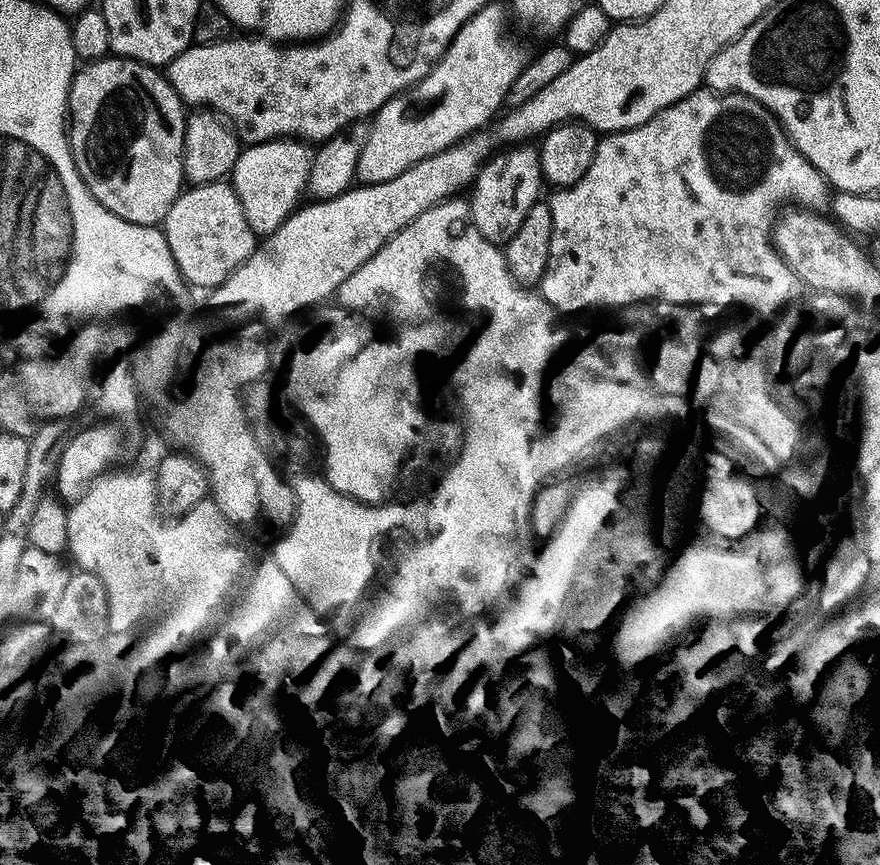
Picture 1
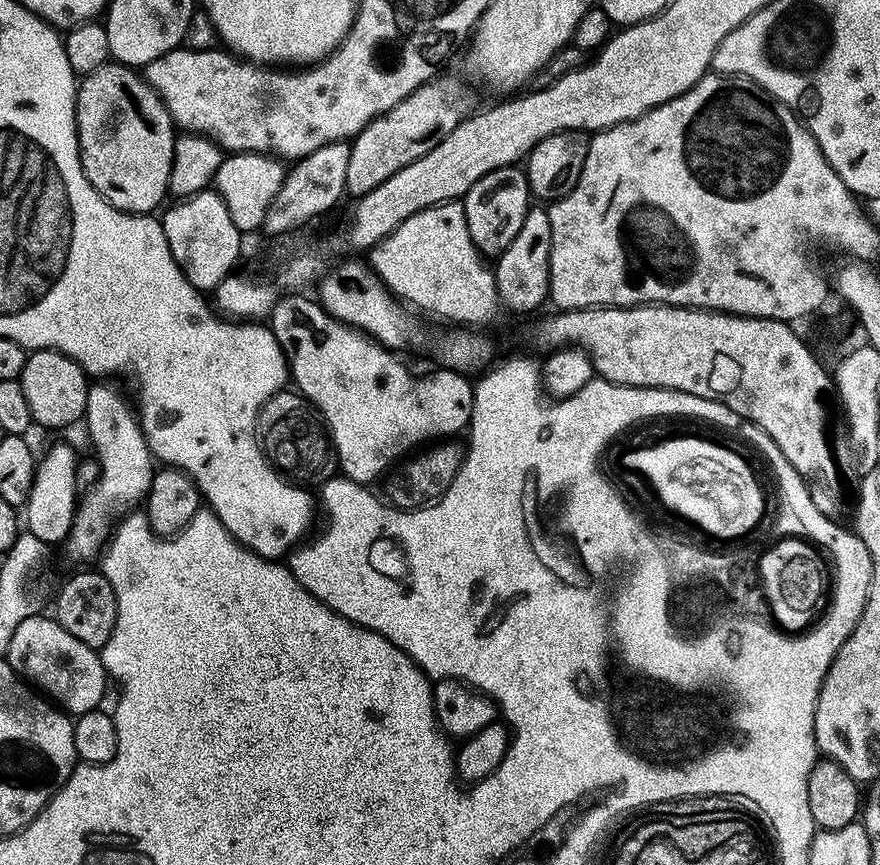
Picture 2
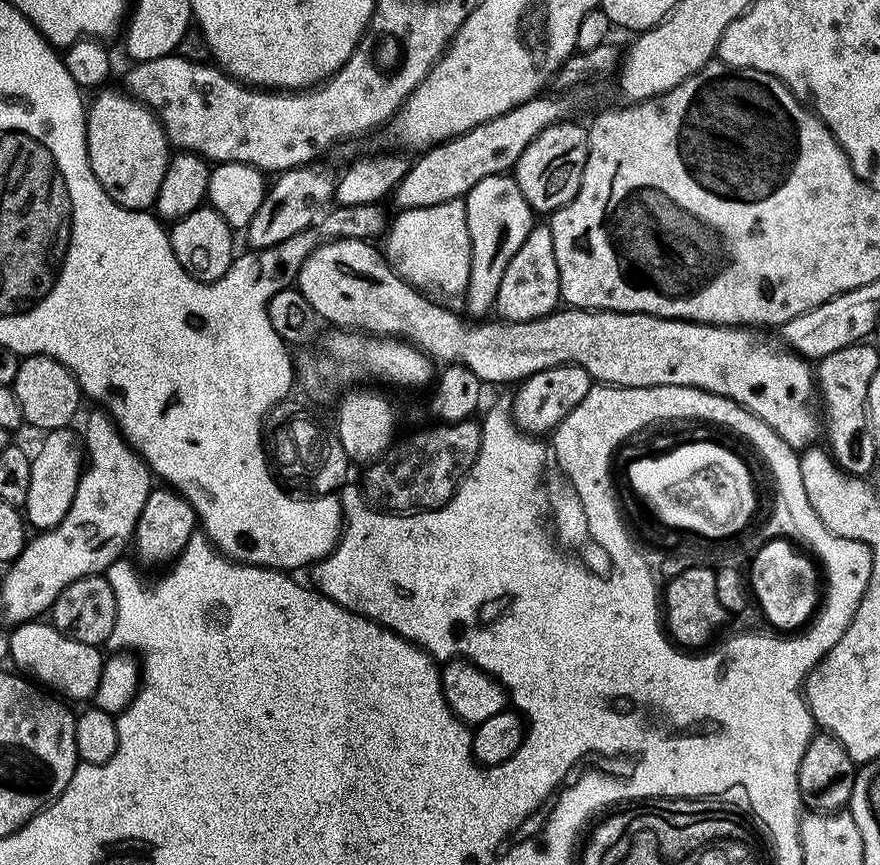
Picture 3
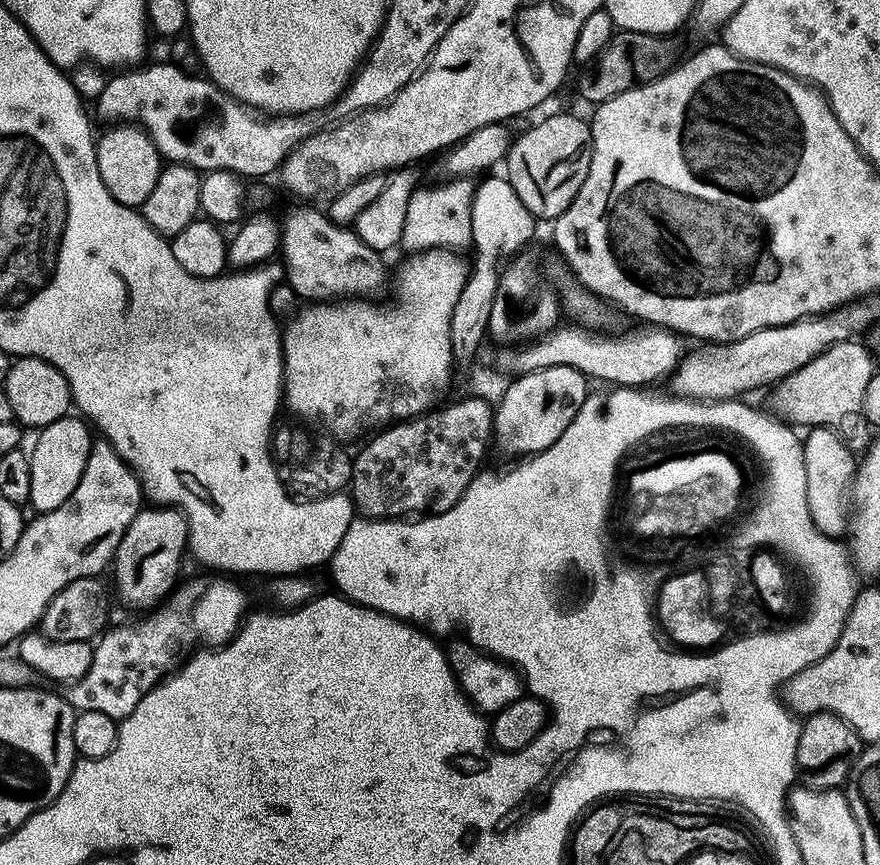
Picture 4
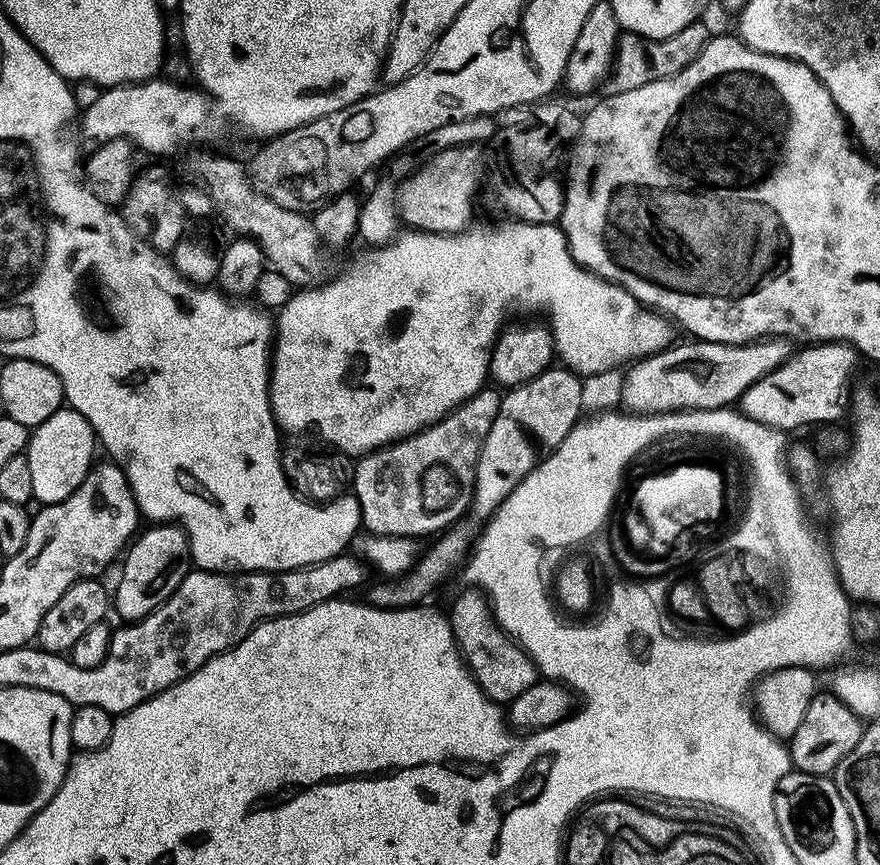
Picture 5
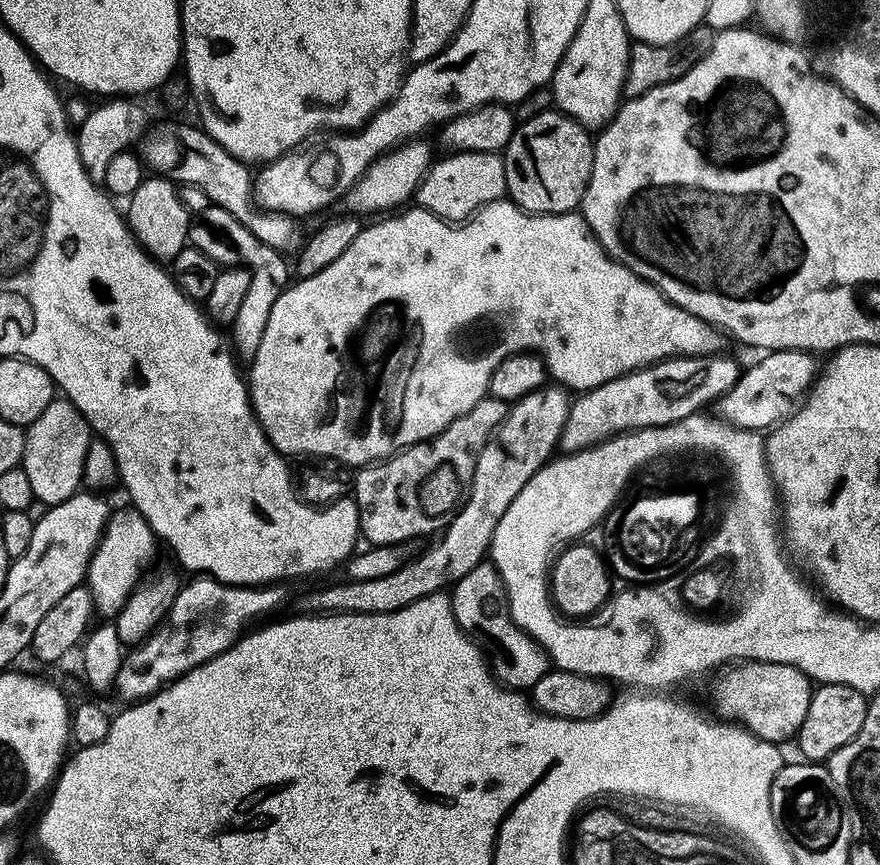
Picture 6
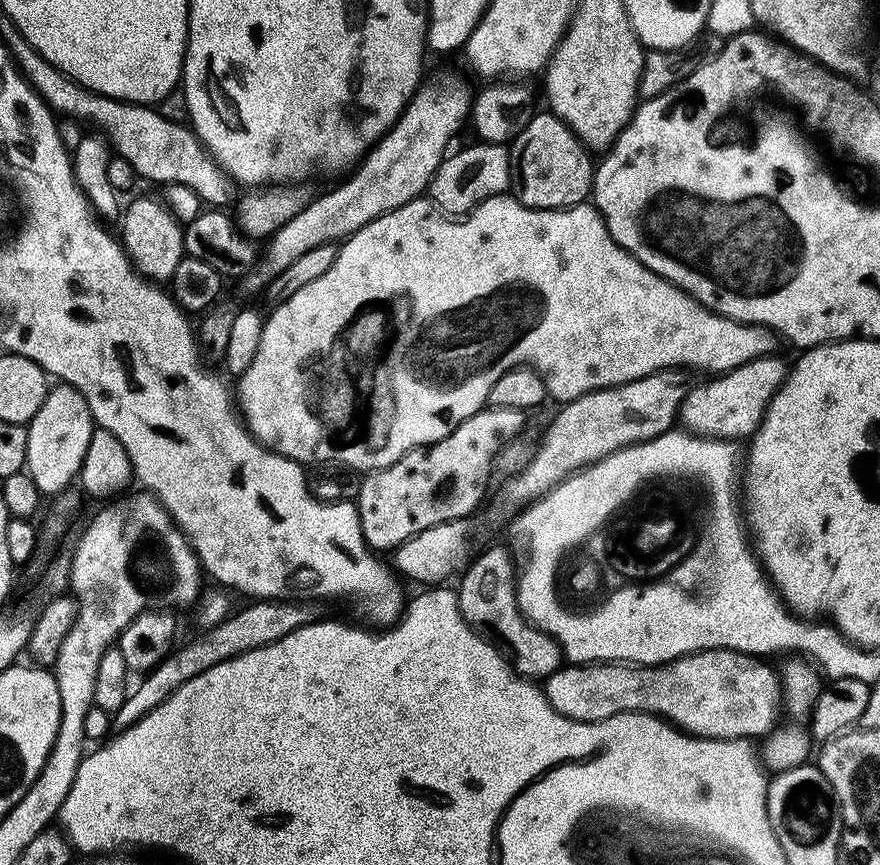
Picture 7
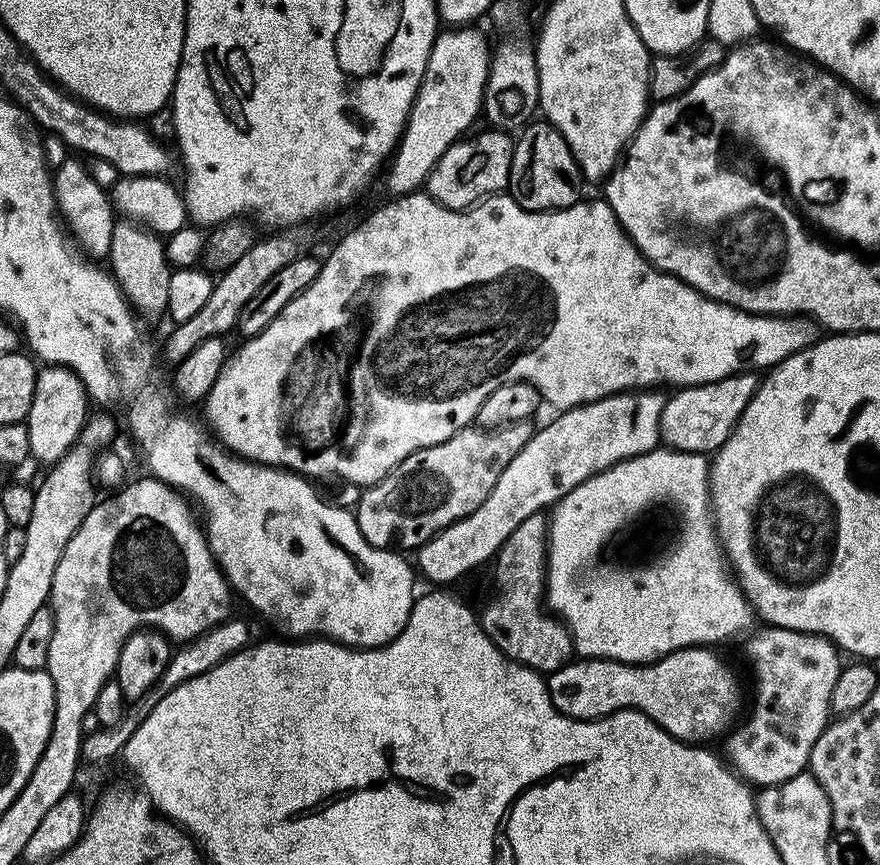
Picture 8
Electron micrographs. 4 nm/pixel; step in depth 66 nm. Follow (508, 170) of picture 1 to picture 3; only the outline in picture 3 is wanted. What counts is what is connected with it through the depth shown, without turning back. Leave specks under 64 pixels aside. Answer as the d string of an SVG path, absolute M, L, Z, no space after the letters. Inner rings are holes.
M500 173L482 178L464 198L467 233L470 234L471 260L470 278L462 294L465 315L472 320L482 320L495 307L498 288L510 264L526 240L534 223L534 213L518 189L513 175Z

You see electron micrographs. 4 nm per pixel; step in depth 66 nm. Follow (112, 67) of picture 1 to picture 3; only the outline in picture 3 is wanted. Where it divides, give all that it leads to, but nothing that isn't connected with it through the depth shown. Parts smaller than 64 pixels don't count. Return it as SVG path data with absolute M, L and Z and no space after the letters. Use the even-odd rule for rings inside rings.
M119 87L107 88L97 91L97 96L86 108L90 170L94 170L94 178L98 178L102 190L123 208L151 209L158 198L158 186L162 186L162 174L166 174L170 159L168 135L148 105L125 94Z

